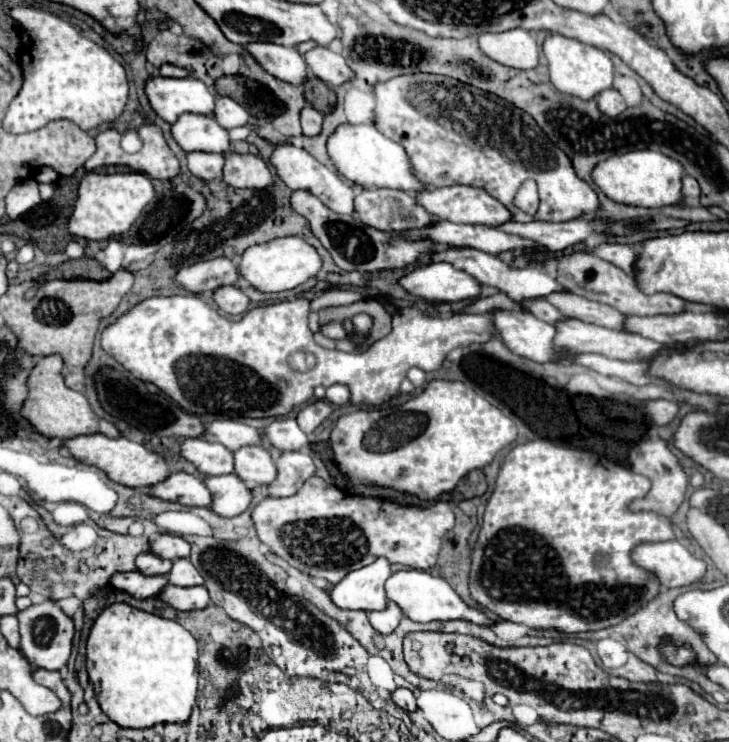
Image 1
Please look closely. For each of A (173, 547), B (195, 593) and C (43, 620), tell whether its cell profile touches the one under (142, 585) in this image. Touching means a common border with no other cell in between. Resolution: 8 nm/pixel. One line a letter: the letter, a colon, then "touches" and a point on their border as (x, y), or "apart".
A: apart
B: touches (162, 589)
C: apart

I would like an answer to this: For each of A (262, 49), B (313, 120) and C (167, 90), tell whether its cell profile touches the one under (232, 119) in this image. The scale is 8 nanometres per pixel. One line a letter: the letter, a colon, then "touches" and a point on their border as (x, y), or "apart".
A: apart
B: apart
C: touches (214, 105)

